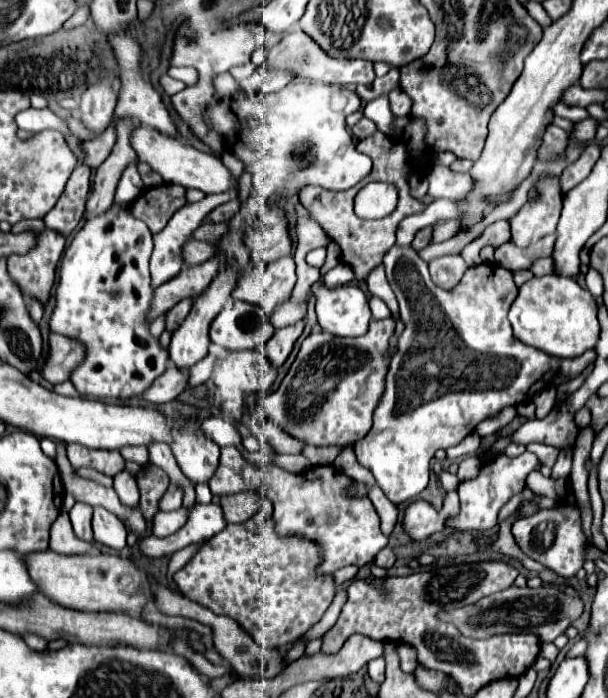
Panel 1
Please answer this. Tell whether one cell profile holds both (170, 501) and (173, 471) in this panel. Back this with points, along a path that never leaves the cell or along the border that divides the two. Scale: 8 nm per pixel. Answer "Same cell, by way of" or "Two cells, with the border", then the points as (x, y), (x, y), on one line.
Two cells, with the border (169, 484), (174, 484), (183, 491), (184, 501), (182, 508)

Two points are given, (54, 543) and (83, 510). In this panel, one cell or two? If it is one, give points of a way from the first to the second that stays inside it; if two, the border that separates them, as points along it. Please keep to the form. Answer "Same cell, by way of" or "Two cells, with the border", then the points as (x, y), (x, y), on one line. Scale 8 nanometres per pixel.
Two cells, with the border (69, 513), (69, 518), (73, 527), (73, 532), (75, 532), (75, 534), (81, 540), (94, 544)

